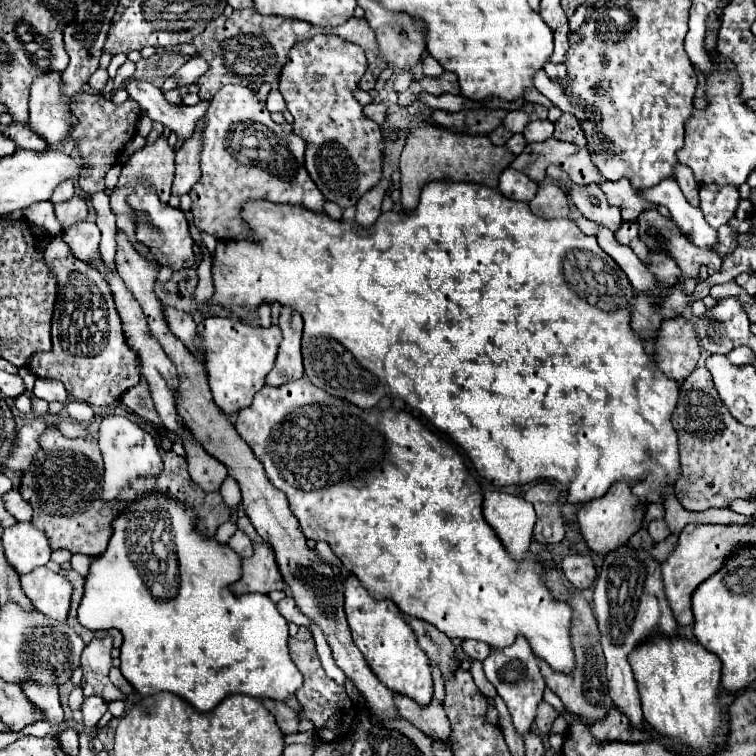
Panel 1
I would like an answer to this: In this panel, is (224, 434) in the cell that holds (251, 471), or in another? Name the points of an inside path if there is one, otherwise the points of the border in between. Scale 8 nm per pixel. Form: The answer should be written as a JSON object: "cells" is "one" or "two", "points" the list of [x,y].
{"cells":"one","points":[[238,458]]}

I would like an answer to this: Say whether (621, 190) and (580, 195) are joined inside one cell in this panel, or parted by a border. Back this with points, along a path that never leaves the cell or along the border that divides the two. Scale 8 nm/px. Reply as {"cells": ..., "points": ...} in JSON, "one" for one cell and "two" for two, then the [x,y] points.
{"cells":"two","points":[[599,184],[601,190],[605,193],[605,196],[607,196],[609,204],[613,205],[614,207],[617,207],[621,211],[624,221]]}

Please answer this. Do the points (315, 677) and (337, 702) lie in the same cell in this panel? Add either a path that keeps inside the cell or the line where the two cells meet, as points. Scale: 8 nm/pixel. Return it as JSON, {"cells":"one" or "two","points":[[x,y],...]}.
{"cells":"one","points":[[323,691]]}

